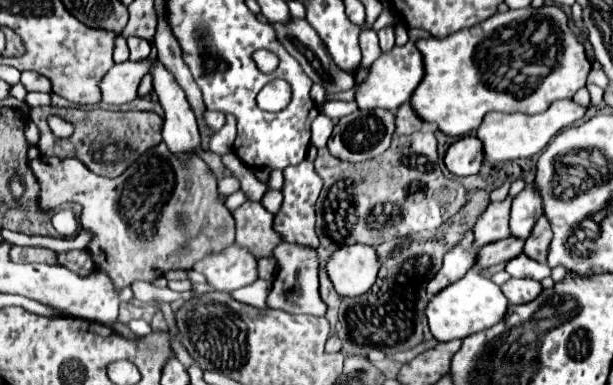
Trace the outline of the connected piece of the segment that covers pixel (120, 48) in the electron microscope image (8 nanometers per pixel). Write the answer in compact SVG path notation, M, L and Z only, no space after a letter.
M123 36L115 38L115 62L125 62L129 58L129 48Z

